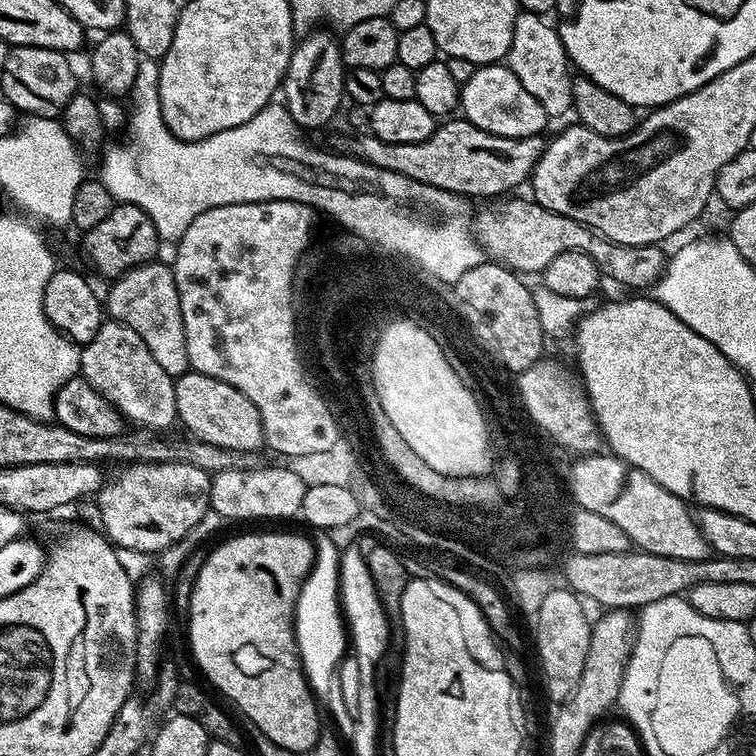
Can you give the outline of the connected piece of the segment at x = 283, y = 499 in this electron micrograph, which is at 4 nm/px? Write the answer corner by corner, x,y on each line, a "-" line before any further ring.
282,466
226,468
212,476
209,507
224,520
297,517
302,511
307,489
307,482
298,473

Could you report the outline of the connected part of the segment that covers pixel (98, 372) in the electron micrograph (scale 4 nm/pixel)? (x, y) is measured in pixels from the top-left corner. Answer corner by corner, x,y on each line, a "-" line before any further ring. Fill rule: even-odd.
115,318
105,322
96,338
83,345
79,375
88,380
99,392
120,392
120,397
115,397
114,404
119,409
121,417
128,419
129,416
134,423
141,424
144,428
168,428
172,423
177,423
176,386
173,377
168,376
166,370
162,370
162,366
158,366
154,354
150,354
150,350
141,342
138,334
134,334
130,326
118,323

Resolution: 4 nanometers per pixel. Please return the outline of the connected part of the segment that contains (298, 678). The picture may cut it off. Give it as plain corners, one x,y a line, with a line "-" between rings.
248,532
245,536
236,536
225,544
220,544
204,560
200,573
196,576
196,585
192,588
192,597
188,600
188,640
192,643
192,656
196,659
198,667
204,671
204,676
225,696
233,700
240,707
240,712
253,724
256,732
266,734
270,742
278,742
286,750
294,750
298,754
313,748
322,735
320,729
320,712
316,709
317,697
308,683
304,672
303,662
300,661
300,652
296,644
296,630
294,617
296,614
296,599
299,597
301,586
313,566
314,544
311,539
304,536
291,536
288,532

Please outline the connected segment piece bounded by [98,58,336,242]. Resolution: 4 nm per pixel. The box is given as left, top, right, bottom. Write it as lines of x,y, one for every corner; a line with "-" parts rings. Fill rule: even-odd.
144,58
139,61
136,84
133,85
130,100
130,128
132,126
132,145
112,148
104,156
98,179
110,190
116,202
137,204
156,223
156,234
165,241
179,241
190,224
206,210
218,206
262,202
263,200
293,200
308,204
316,210
320,204
328,204
324,196
324,180
336,172
332,168
335,151
328,148
311,148
303,140
301,129
294,122
283,103
267,104
257,116
250,118
237,128
222,130
204,140
179,140
164,121
160,105
160,66
155,59

